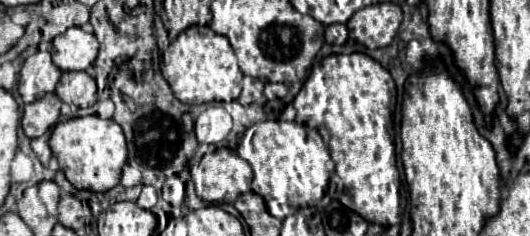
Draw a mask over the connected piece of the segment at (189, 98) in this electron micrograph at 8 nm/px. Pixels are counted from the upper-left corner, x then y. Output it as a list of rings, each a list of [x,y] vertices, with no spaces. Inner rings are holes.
[[[208,26],[186,28],[162,54],[162,76],[170,84],[174,96],[184,104],[230,102],[242,91],[242,70],[238,68],[234,50],[226,36],[214,34]]]

